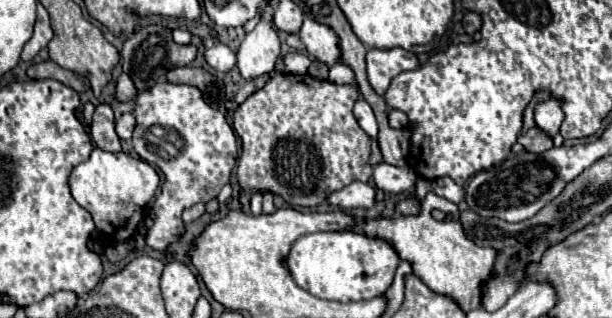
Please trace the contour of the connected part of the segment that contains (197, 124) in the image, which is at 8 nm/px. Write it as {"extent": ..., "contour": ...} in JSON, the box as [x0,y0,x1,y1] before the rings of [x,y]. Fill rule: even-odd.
{"extent":[131,82,237,250],"contour":[[[157,82],[151,90],[137,94],[135,118],[137,126],[131,138],[135,152],[165,174],[163,190],[153,204],[155,220],[145,242],[153,250],[167,250],[183,235],[181,212],[199,202],[207,204],[229,184],[231,168],[237,164],[237,138],[227,118],[207,106],[197,88],[185,84]]]}

